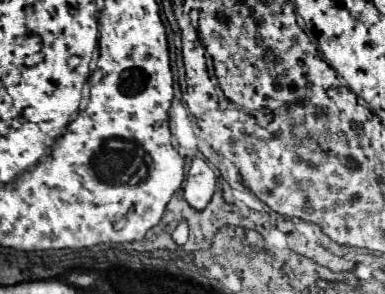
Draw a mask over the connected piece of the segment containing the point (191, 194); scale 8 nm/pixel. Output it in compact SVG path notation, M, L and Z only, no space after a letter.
M193 158L189 174L187 174L187 184L185 184L185 200L197 208L203 210L207 202L211 200L215 192L215 174L207 166L205 160Z

